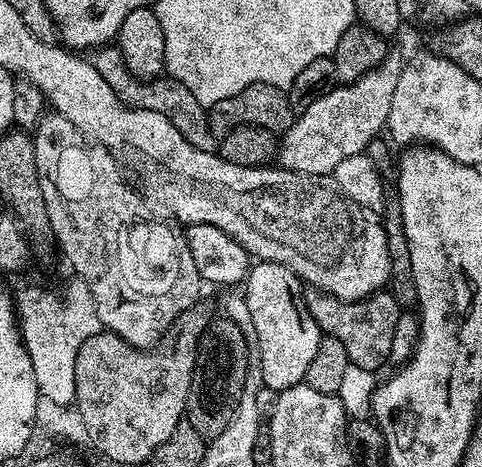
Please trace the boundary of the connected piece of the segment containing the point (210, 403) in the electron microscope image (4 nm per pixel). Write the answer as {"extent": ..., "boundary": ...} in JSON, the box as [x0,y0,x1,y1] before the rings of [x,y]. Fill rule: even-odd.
{"extent":[184,318,251,441],"boundary":[[[224,318],[210,319],[205,333],[201,336],[197,360],[193,364],[191,390],[187,394],[187,406],[184,419],[206,441],[213,440],[223,430],[227,430],[227,422],[235,418],[235,410],[241,401],[247,378],[247,366],[251,363],[251,356],[245,353],[247,341],[239,326],[235,322]]]}

